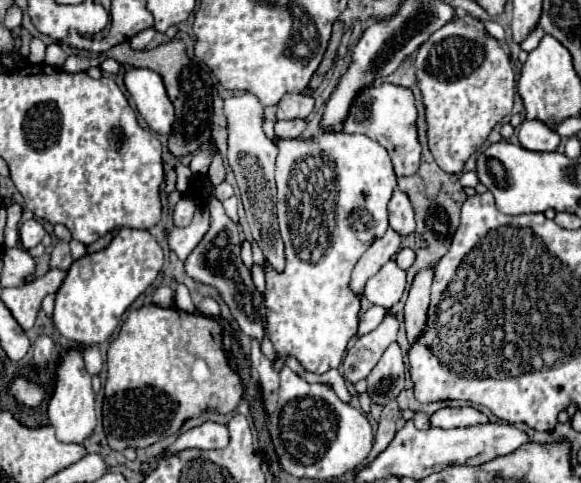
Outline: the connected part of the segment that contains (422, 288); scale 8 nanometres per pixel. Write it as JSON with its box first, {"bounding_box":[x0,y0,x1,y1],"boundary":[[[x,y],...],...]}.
{"bounding_box":[405,268,433,344],"boundary":[[[431,268],[421,270],[415,276],[413,286],[409,290],[409,298],[407,298],[407,304],[405,304],[405,328],[407,328],[409,344],[417,342],[417,338],[421,338],[421,334],[425,332],[431,280],[433,280],[433,270]]]}

